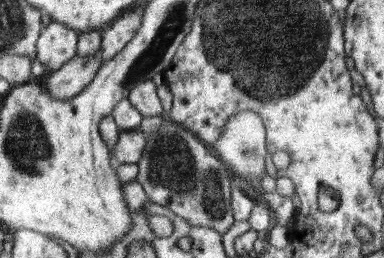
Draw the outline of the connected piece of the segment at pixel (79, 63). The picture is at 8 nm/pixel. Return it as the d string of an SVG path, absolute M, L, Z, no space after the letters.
M101 49L95 55L87 57L76 55L61 66L61 69L44 77L43 83L53 99L67 101L76 97L93 81L102 65L104 64L101 61Z

